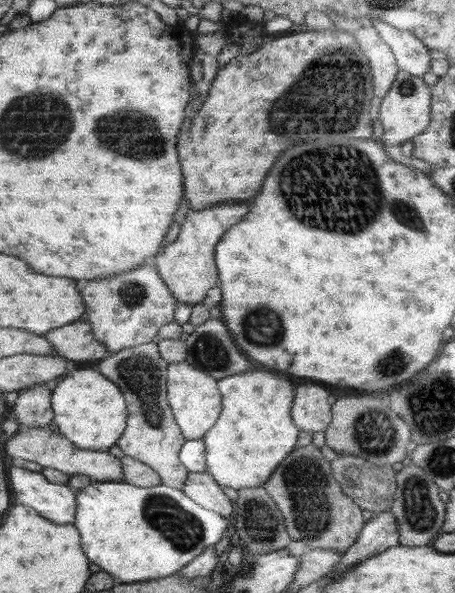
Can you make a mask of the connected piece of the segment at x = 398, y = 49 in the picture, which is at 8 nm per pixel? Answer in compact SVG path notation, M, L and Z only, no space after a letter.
M371 19L371 22L376 34L391 49L398 70L414 77L421 77L429 71L429 51L419 39L378 19Z

